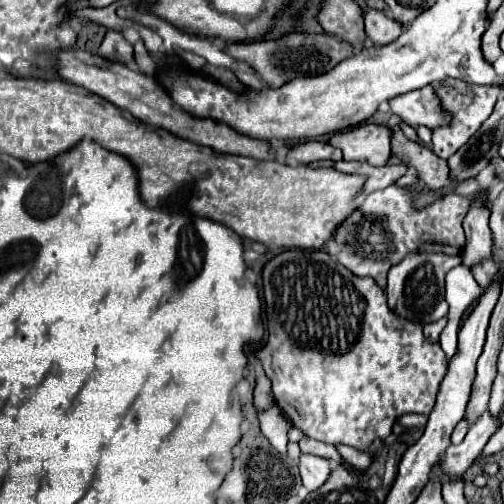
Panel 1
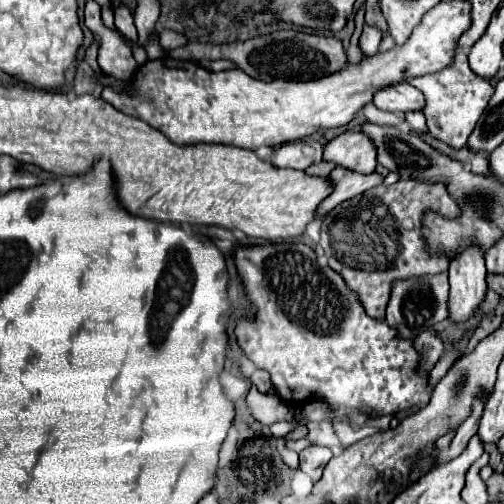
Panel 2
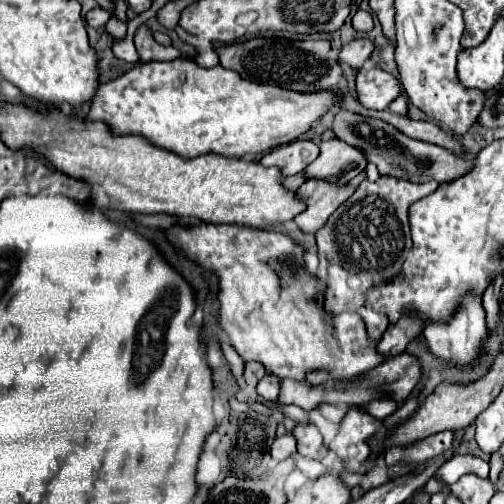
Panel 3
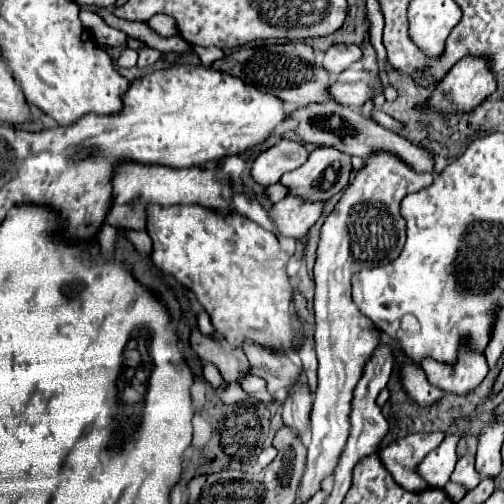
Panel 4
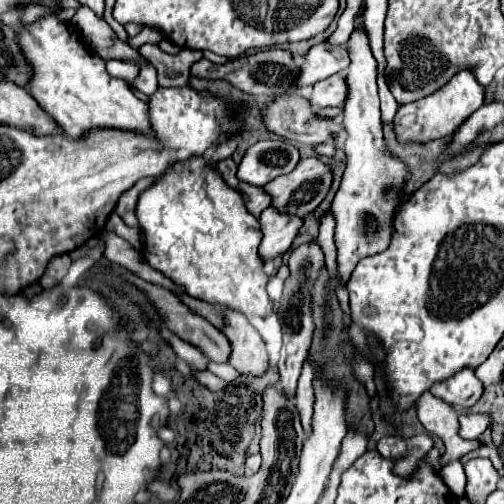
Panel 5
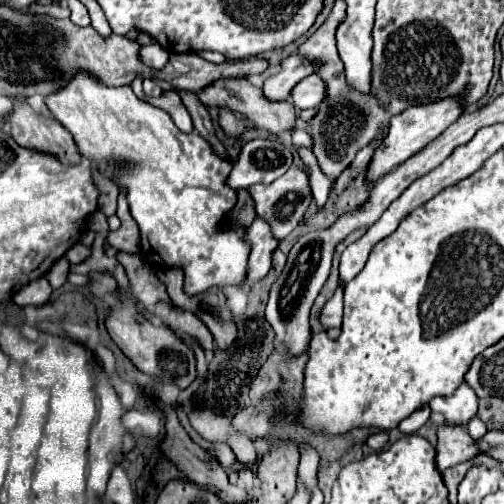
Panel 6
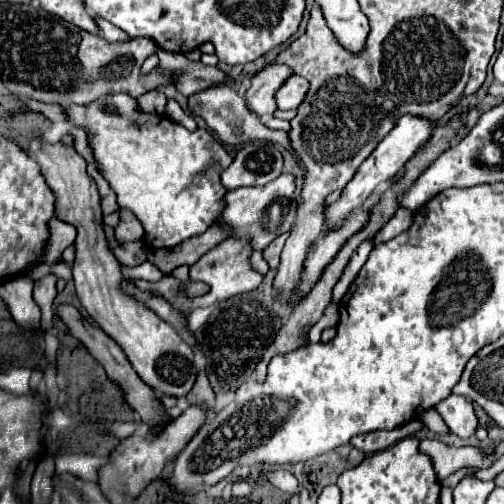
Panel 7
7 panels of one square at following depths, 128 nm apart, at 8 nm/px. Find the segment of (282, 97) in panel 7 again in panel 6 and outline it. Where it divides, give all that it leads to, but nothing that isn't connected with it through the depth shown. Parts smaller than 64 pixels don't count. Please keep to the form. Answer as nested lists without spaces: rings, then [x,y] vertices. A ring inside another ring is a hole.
[[[312,74],[292,88],[290,104],[294,104],[294,108],[316,108],[320,98],[324,98],[324,82]]]

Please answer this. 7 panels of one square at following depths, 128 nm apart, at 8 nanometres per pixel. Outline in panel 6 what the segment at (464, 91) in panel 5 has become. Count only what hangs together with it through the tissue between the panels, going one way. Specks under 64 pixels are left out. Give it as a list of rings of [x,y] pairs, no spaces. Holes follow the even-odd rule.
[[[440,100],[436,104],[426,104],[426,106],[412,106],[406,112],[402,112],[400,116],[392,118],[390,130],[386,134],[386,138],[382,140],[382,144],[374,150],[374,156],[368,164],[366,170],[366,184],[370,186],[372,182],[378,182],[382,176],[386,176],[388,172],[392,172],[396,166],[400,166],[404,160],[408,160],[410,156],[414,156],[416,152],[420,152],[426,144],[430,144],[436,136],[440,136],[462,112],[462,104],[460,100]]]

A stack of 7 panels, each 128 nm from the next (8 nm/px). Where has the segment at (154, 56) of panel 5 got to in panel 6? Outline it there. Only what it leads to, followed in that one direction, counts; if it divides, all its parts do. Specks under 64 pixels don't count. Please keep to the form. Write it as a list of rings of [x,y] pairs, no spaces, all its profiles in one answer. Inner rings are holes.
[[[180,92],[180,96],[182,96],[182,100],[184,100],[184,104],[186,104],[186,108],[188,108],[190,116],[192,116],[192,120],[194,120],[196,132],[198,132],[202,138],[206,138],[206,140],[212,144],[212,148],[214,148],[222,158],[228,158],[222,142],[216,138],[216,130],[214,130],[212,118],[210,118],[208,110],[200,104],[200,100],[196,98],[196,94],[192,94],[192,92]]]

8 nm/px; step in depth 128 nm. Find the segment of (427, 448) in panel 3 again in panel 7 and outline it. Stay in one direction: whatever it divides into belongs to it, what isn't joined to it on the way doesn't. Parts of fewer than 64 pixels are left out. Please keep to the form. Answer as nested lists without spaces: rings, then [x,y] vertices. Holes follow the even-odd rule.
[[[414,420],[414,422],[408,422],[400,428],[394,428],[394,430],[388,430],[388,432],[368,432],[368,434],[360,434],[360,436],[354,436],[350,440],[350,444],[366,454],[370,452],[378,452],[378,450],[386,450],[388,446],[396,444],[398,440],[410,436],[410,434],[416,434],[422,430],[422,422],[420,420]]]

